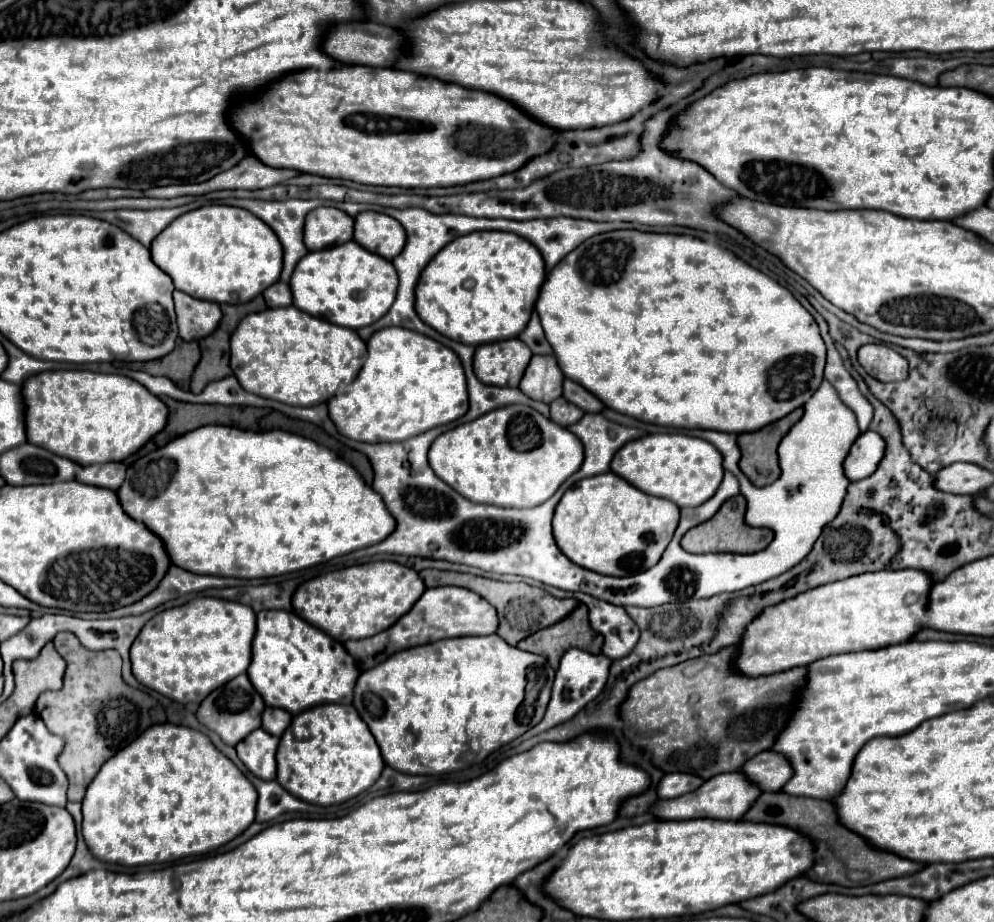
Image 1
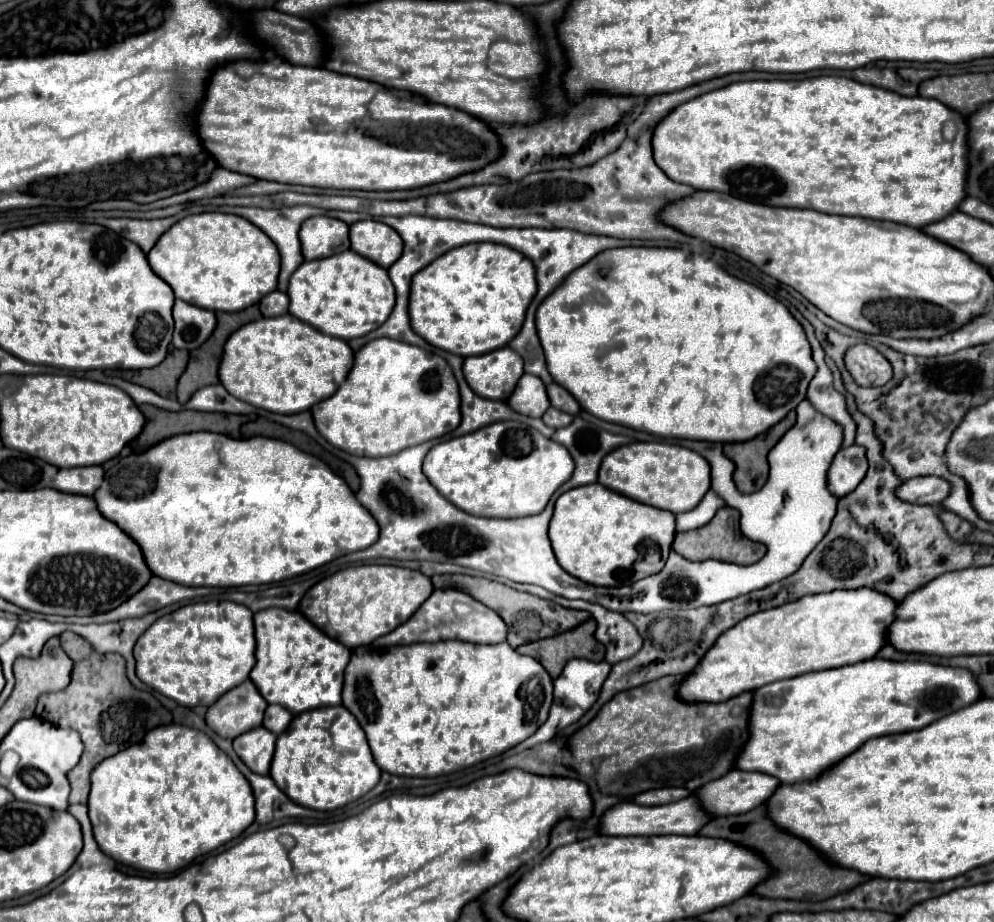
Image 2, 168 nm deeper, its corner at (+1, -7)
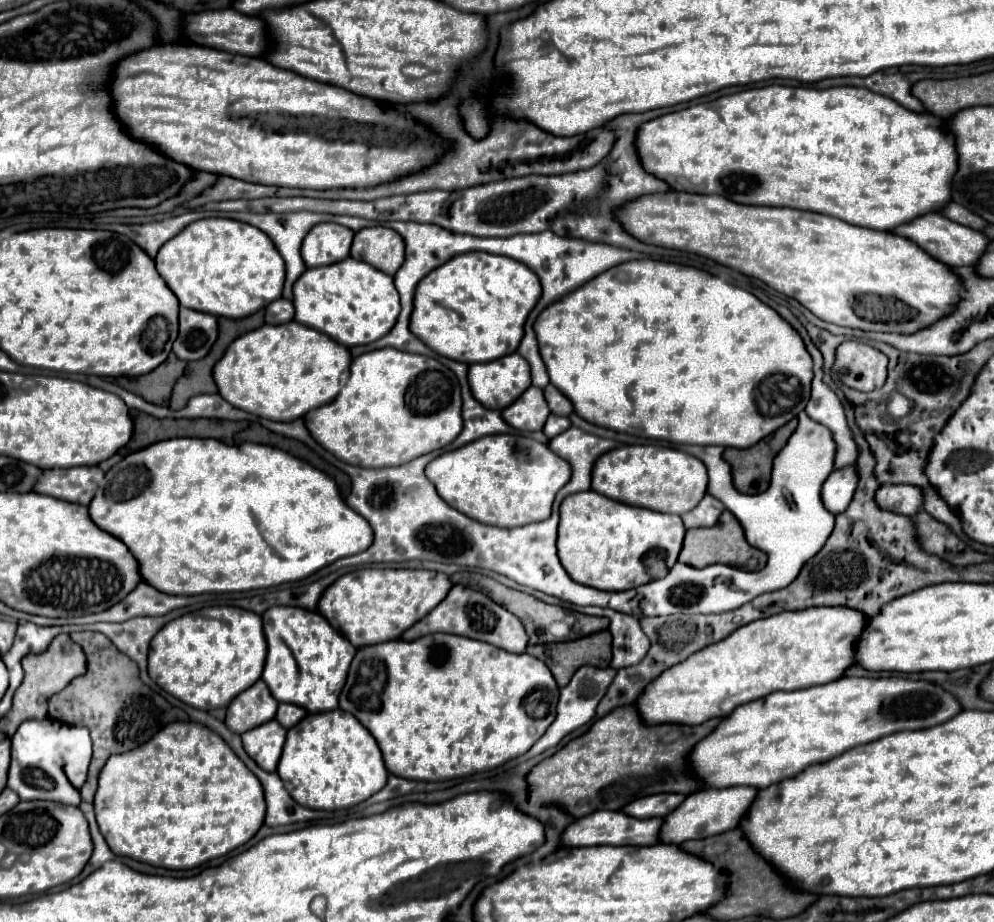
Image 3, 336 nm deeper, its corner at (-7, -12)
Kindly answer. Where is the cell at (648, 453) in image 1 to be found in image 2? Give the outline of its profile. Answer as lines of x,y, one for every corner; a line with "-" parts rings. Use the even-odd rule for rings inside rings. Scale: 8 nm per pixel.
632,442
616,448
602,460
598,482
642,504
680,514
700,504
704,494
710,490
712,476
708,460
690,448
666,442

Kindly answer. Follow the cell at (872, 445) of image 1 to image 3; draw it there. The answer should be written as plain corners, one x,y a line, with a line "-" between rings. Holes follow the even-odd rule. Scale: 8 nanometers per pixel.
852,465
832,471
822,485
822,497
820,497
822,505
834,515
844,513
844,509
852,501
856,485
858,485
858,475

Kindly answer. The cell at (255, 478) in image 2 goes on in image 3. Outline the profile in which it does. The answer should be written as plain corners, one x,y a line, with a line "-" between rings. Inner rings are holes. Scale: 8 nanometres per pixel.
196,439
196,441
158,441
152,443
140,451
134,451
126,455
120,463
116,463
108,473
106,481
96,491
96,497
88,505
90,519
106,533
122,539
130,553
138,561
138,569
142,575
142,581
172,595
200,595
200,593
228,593
228,591
250,591
250,589
264,589
274,587
290,581
300,581
318,569
334,563
336,559
362,553
372,545
372,527
368,521
364,521
362,515
358,515
354,509
350,509
344,499
338,493
338,487
334,479
330,479
326,473
314,469
310,463
300,461
292,457
286,451
268,447
268,445
256,443
242,443
241,445
227,445
216,439

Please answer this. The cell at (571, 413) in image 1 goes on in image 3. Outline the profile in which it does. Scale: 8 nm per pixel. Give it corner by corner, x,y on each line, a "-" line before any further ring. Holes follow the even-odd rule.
550,415
542,431
544,431
544,435
546,435
548,439
552,439
552,437
560,435
562,431
566,431
568,427
570,427
570,419
568,419
568,417
558,417
558,415

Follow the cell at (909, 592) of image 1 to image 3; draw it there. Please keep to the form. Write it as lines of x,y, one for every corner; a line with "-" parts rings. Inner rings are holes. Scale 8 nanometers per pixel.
816,607
796,613
788,611
772,615
768,619
752,621
736,629
724,641
712,643
708,649
700,649
700,653
688,657
688,661
666,669
660,677
656,677
652,685
648,685
648,689
644,689
634,705
636,709
640,709
640,717
644,717
648,725
660,725
660,721
676,721
676,725
700,725
714,717
726,717
738,705
766,697
774,691
792,691
834,681
836,677
842,677
844,669
854,663
854,643
860,637
864,625
866,619
856,609
840,607

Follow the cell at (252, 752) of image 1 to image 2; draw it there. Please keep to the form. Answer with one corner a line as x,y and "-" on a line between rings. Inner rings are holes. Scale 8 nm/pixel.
264,726
254,728
252,732
244,732
244,736
236,736
234,740
234,752
240,756
240,760
252,772
260,772
262,776
268,776
270,772
274,746
276,734
268,732

